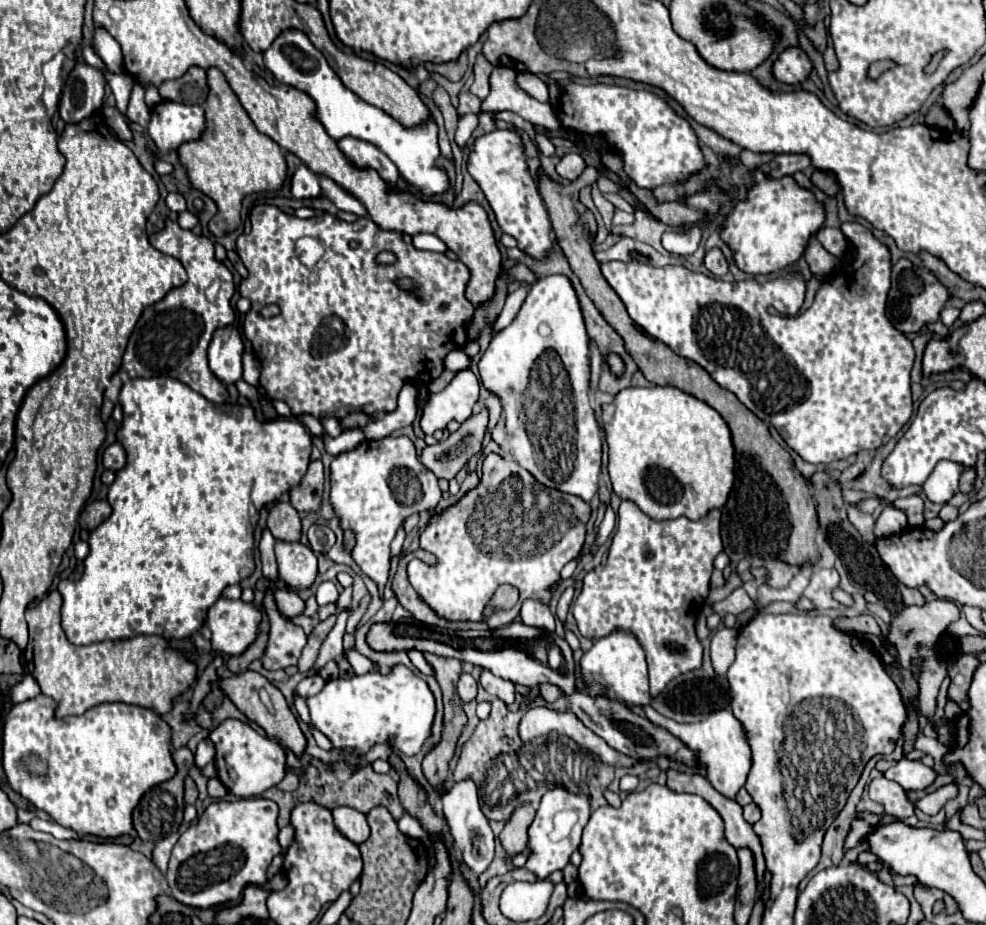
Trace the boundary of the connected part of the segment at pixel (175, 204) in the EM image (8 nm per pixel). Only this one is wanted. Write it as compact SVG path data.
M169 193L165 199L167 207L177 213L187 209L186 201L180 193Z

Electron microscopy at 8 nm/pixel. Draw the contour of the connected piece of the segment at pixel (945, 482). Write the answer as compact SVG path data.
M940 461L934 473L924 483L924 491L928 499L934 503L948 503L948 499L956 493L958 479L964 471L966 471L964 465L952 461Z

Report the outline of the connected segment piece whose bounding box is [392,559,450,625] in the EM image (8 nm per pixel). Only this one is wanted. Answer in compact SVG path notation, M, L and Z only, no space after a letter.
M400 559L398 561L398 569L396 569L396 575L392 577L392 591L398 599L398 603L408 609L418 621L422 623L430 623L430 625L450 625L448 621L440 619L420 597L418 593L414 591L414 587L408 583L408 577L406 577L406 565L408 565L410 559Z

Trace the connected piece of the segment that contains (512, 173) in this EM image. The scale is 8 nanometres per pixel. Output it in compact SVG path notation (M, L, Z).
M494 129L476 137L468 157L468 173L484 191L500 229L518 241L518 247L534 257L544 257L552 249L550 219L536 181L526 163L524 143L514 129Z

